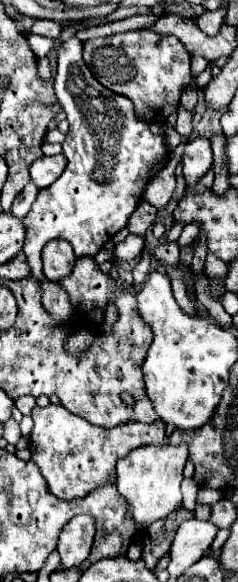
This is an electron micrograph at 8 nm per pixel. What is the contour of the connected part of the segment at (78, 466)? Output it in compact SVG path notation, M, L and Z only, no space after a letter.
M49 404L45 408L35 406L31 418L35 420L33 432L29 436L31 460L39 466L51 492L61 500L83 498L101 486L115 484L117 460L125 458L131 450L149 444L167 444L163 422L127 422L115 428L99 428L85 418L71 414L65 406L59 404Z

